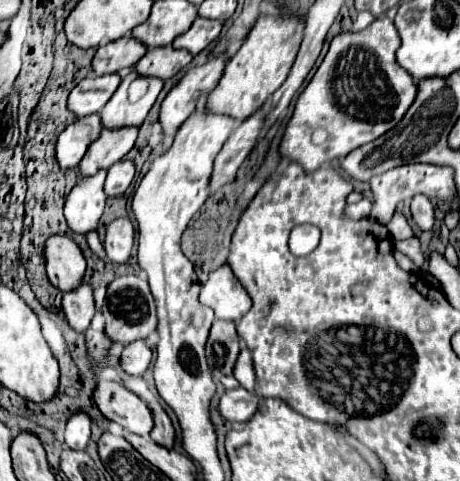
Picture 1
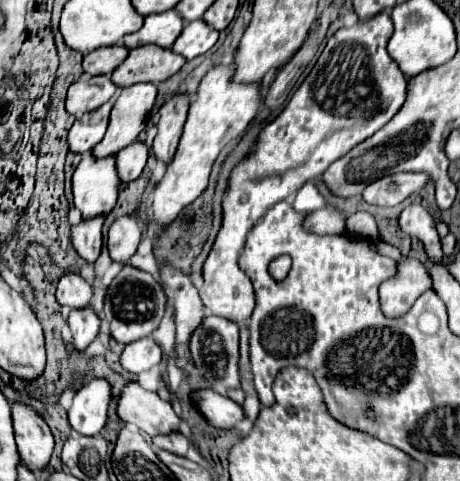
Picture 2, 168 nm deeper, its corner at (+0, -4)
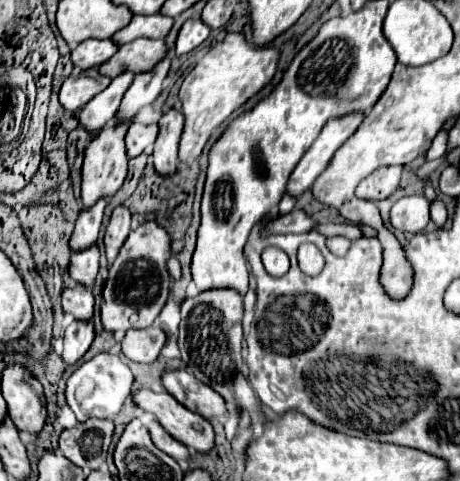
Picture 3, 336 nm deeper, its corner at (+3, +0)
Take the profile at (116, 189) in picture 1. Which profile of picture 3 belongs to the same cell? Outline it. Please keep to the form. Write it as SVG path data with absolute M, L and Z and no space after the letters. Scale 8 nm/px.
M133 123L127 131L127 137L125 137L125 147L127 147L127 157L133 159L133 157L139 157L149 145L155 143L155 137L157 137L157 125L141 125L141 123Z

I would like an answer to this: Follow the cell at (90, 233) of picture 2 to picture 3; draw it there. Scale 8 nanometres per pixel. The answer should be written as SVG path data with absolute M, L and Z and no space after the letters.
M91 245L85 251L77 251L77 253L71 255L69 273L77 283L91 287L93 281L95 281L97 269L99 269L99 249L97 249L97 245Z

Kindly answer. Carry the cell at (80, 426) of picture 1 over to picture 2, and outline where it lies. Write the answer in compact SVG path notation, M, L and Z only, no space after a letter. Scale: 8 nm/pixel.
M92 379L82 385L68 409L70 425L82 435L96 435L108 421L108 407L112 403L112 385L106 379Z

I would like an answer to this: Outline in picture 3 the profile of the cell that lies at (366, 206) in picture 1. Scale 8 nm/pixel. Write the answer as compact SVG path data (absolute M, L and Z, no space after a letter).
M293 209L287 215L281 215L279 219L271 221L265 233L307 233L317 225L303 209Z

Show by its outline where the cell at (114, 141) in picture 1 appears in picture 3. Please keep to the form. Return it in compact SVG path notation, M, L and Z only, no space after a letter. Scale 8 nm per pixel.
M101 197L95 205L81 209L77 223L75 223L75 231L73 231L71 241L69 241L71 251L83 251L85 247L91 247L97 241L105 205L107 205L107 199Z

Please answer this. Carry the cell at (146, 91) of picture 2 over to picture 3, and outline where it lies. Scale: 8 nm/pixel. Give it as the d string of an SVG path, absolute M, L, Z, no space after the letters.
M133 119L129 121L115 121L99 131L99 135L87 145L83 167L81 167L81 199L85 207L91 207L101 197L111 197L123 185L127 175L127 155L125 155L125 133L131 127Z

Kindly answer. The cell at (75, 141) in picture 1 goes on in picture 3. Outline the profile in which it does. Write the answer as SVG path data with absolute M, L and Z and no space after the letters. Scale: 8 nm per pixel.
M119 75L117 79L111 81L111 85L101 91L99 95L95 95L79 113L79 125L89 131L89 133L95 133L99 131L101 127L109 125L115 121L115 115L117 115L117 109L119 109L119 103L125 95L125 91L129 89L133 81L133 75Z

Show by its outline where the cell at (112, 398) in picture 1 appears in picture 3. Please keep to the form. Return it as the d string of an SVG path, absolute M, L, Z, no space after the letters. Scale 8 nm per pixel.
M141 387L133 401L143 411L149 411L155 415L155 419L161 423L161 427L173 435L177 441L187 445L189 449L207 453L213 447L213 427L207 419L203 419L197 413L191 413L185 409L173 395L169 393L155 393L151 389Z

